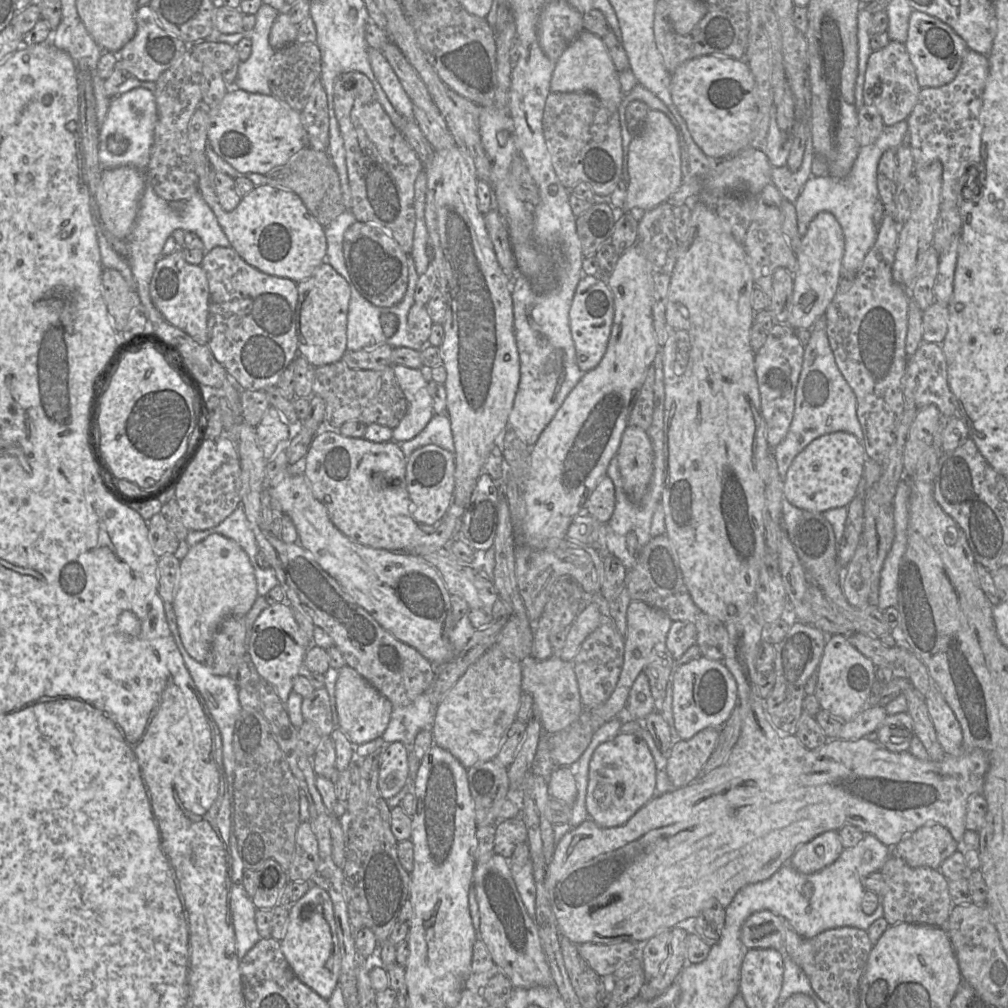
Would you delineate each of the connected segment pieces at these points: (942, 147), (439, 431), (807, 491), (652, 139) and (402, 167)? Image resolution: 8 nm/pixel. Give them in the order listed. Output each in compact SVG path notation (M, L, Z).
M968 49L955 78L940 87L921 88L918 100L906 119L906 143L912 151L914 173L934 161L943 165L941 202L957 202L958 183L966 167L981 159L979 116L989 73L988 56Z
M435 414L421 433L400 445L407 459L415 450L427 445L437 445L454 454L455 446L449 417L447 414Z
M843 431L824 434L808 444L792 461L784 480L784 497L793 506L809 512L824 513L832 508L846 507L859 493L866 459L863 444L853 434Z
M649 109L641 131L632 137L628 149L628 174L627 195L622 207L624 213L631 210L647 211L665 203L682 185L677 131L664 113Z
M357 71L339 74L335 80L333 98L346 153L351 191L349 211L357 221L385 229L409 255L415 229L415 181L424 165L379 103L366 75Z

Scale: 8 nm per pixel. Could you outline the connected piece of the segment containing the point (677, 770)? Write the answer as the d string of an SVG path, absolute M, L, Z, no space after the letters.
M706 728L689 740L680 740L673 744L666 754L666 771L672 789L679 789L692 784L713 753L718 739L719 728Z

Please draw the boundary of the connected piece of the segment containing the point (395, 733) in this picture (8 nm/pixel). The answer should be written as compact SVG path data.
M432 684L411 704L393 707L389 724L381 738L386 744L401 742L412 752L417 734L422 730L432 731L439 703L435 699Z

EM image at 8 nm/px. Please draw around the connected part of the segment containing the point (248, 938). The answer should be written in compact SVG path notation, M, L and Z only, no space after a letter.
M237 842L236 848L230 849L230 869L229 869L229 905L230 905L230 921L233 929L233 939L235 943L235 951L240 960L256 945L261 939L255 923L256 907L252 899L246 893L243 886L244 866L240 859Z

